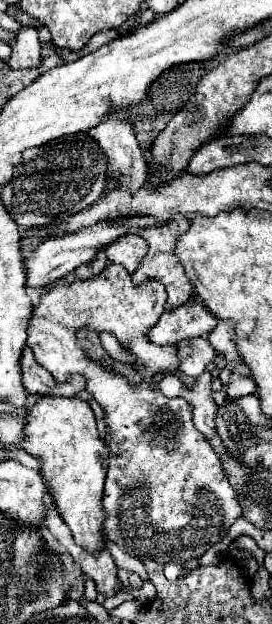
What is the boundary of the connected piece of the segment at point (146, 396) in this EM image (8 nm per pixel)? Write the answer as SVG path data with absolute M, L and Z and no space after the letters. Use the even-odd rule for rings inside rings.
M109 264L105 272L91 280L75 280L69 286L57 282L47 292L43 292L41 304L33 310L27 328L27 346L33 350L35 360L43 368L47 368L57 382L65 382L71 374L81 374L85 378L85 390L99 402L105 412L107 426L111 430L111 434L107 434L105 438L111 456L103 496L103 506L107 512L107 538L133 558L151 558L159 564L185 564L187 560L201 558L213 544L221 542L229 534L231 524L241 516L241 506L239 496L231 488L225 468L221 466L221 458L213 452L209 440L205 440L205 436L201 436L201 432L197 432L193 424L193 406L185 398L167 398L155 384L157 376L179 370L177 346L155 346L147 338L149 330L165 312L165 302L165 286L161 286L157 280L133 284L131 274L125 268L121 268L119 264ZM81 328L113 334L119 344L135 356L137 366L145 370L141 382L131 384L127 378L115 374L111 368L101 366L101 362L89 358L75 338L77 330Z

